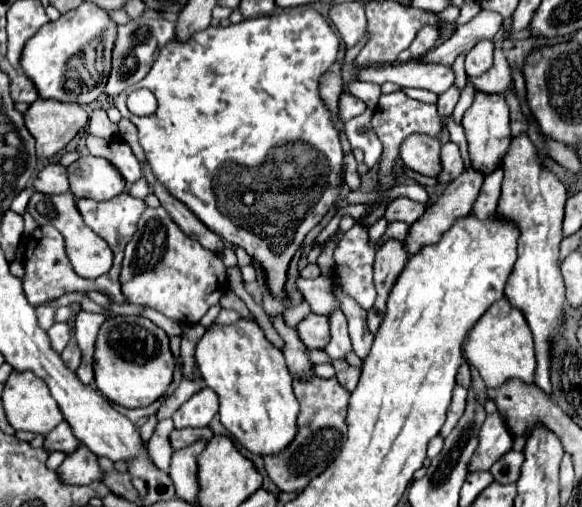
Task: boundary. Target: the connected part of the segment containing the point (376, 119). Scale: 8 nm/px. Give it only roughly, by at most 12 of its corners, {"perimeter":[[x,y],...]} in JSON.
{"perimeter":[[403,91],[379,97],[373,129],[383,143],[381,189],[401,141],[411,133],[437,137],[437,109]]}

